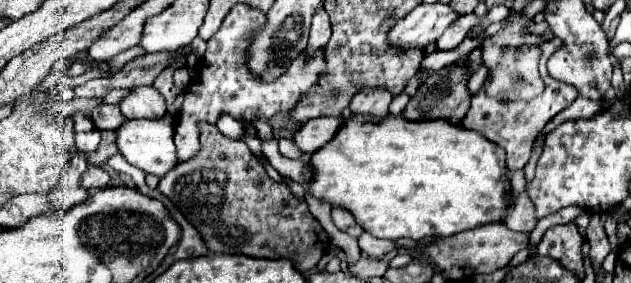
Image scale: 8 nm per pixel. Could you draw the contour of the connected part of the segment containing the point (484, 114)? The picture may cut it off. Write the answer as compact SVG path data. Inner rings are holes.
M553 39L543 43L543 59L541 59L541 77L545 81L545 91L543 95L531 99L531 101L517 101L517 103L503 103L503 101L497 101L497 99L491 99L485 95L485 91L481 89L473 101L471 101L471 107L467 111L467 115L463 117L461 125L469 131L477 131L481 133L485 139L493 141L495 145L499 145L501 149L505 149L507 153L507 173L513 173L517 169L523 169L525 163L529 161L529 155L531 155L531 145L535 141L535 137L541 133L541 129L547 125L549 119L553 119L559 111L567 109L575 97L579 95L575 91L573 85L567 85L563 81L557 81L549 75L547 67L545 67L545 61L547 57L551 57L553 53L557 51L557 45L553 45Z

